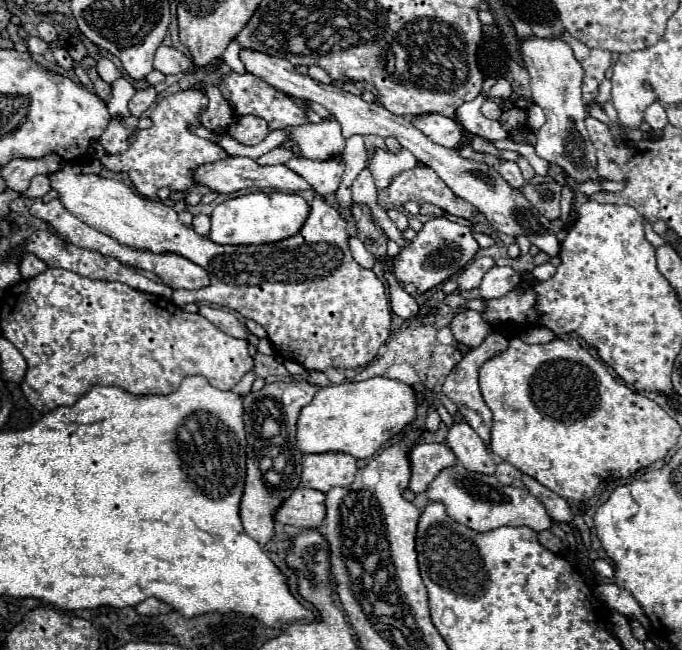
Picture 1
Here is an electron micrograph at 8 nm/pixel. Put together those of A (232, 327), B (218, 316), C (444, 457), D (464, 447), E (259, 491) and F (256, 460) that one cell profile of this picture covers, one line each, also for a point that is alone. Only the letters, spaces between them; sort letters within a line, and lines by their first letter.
A B
C
D
E F

